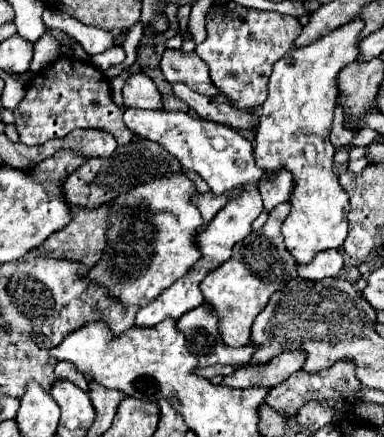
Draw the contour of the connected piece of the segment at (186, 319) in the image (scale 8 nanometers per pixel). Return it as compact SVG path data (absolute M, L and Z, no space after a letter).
M200 304L198 308L186 312L176 326L184 334L190 354L196 356L200 368L212 364L230 364L240 368L242 364L248 364L256 352L252 344L246 344L244 348L226 346L218 336L216 314L212 314L208 304Z

